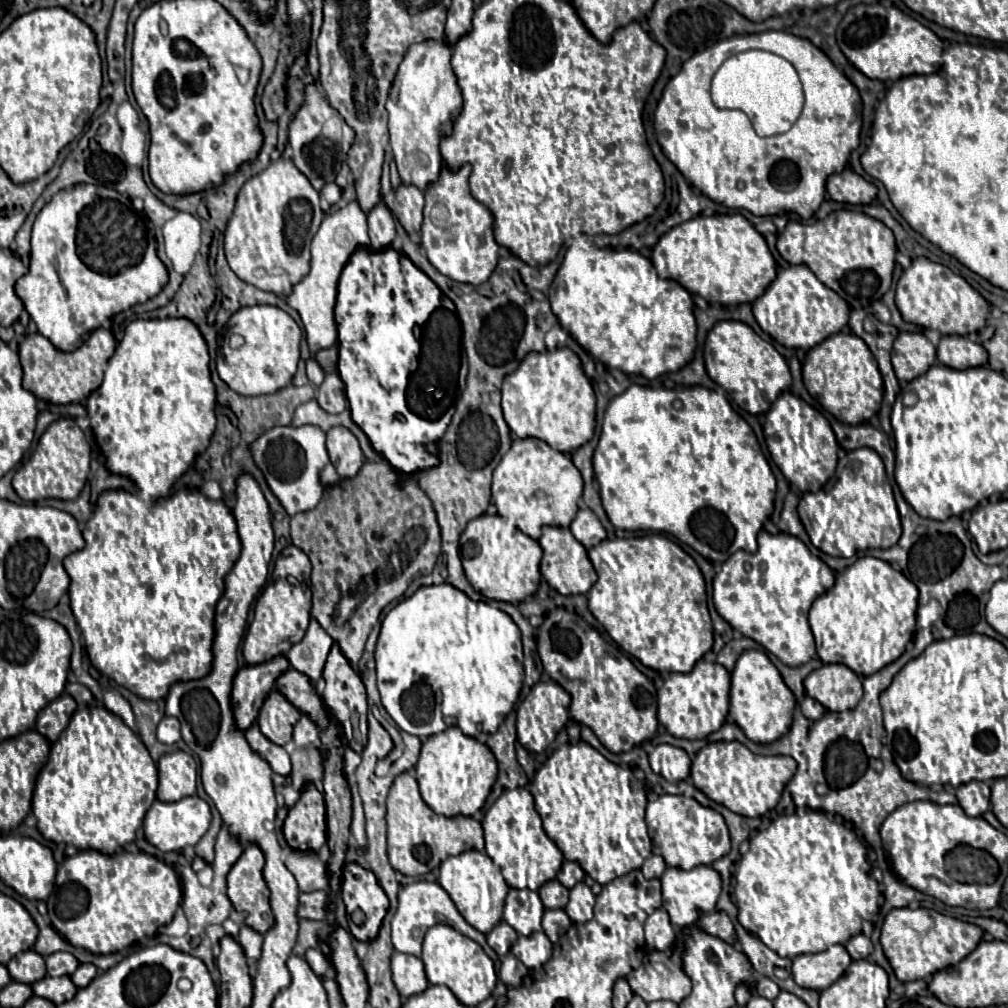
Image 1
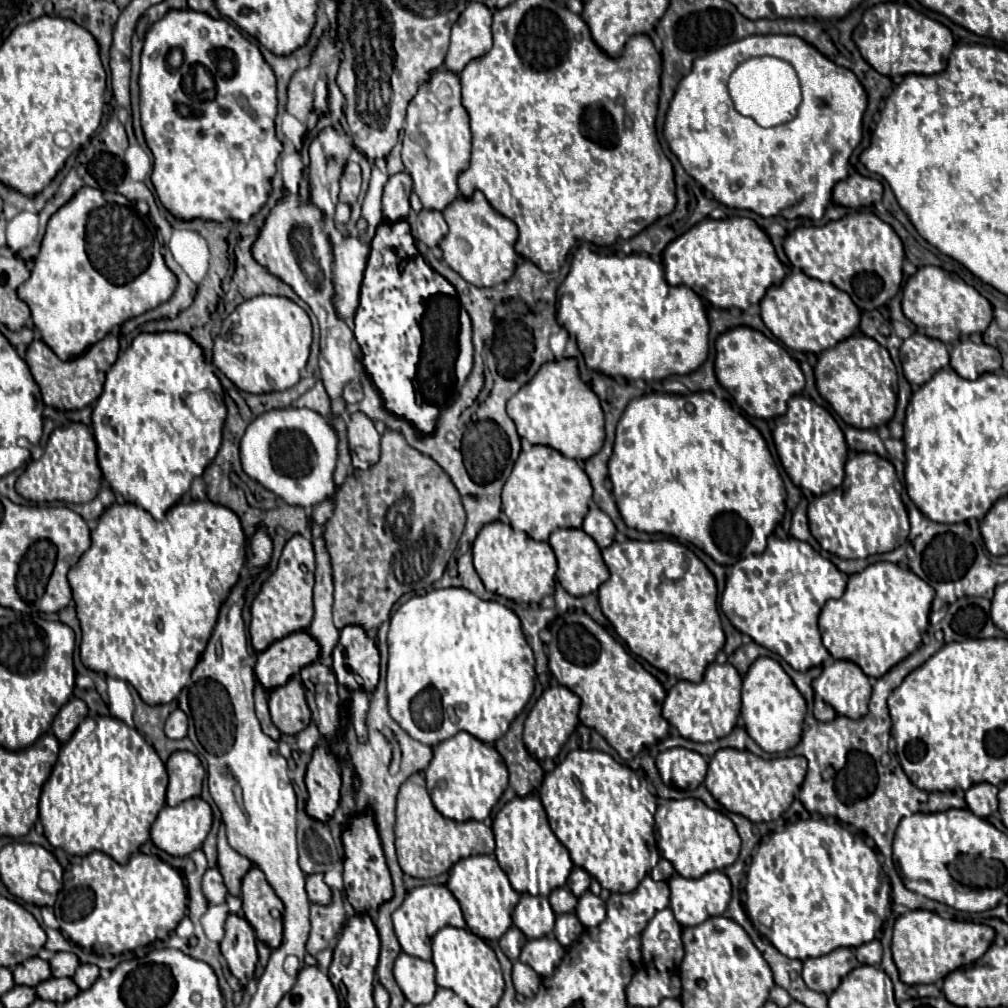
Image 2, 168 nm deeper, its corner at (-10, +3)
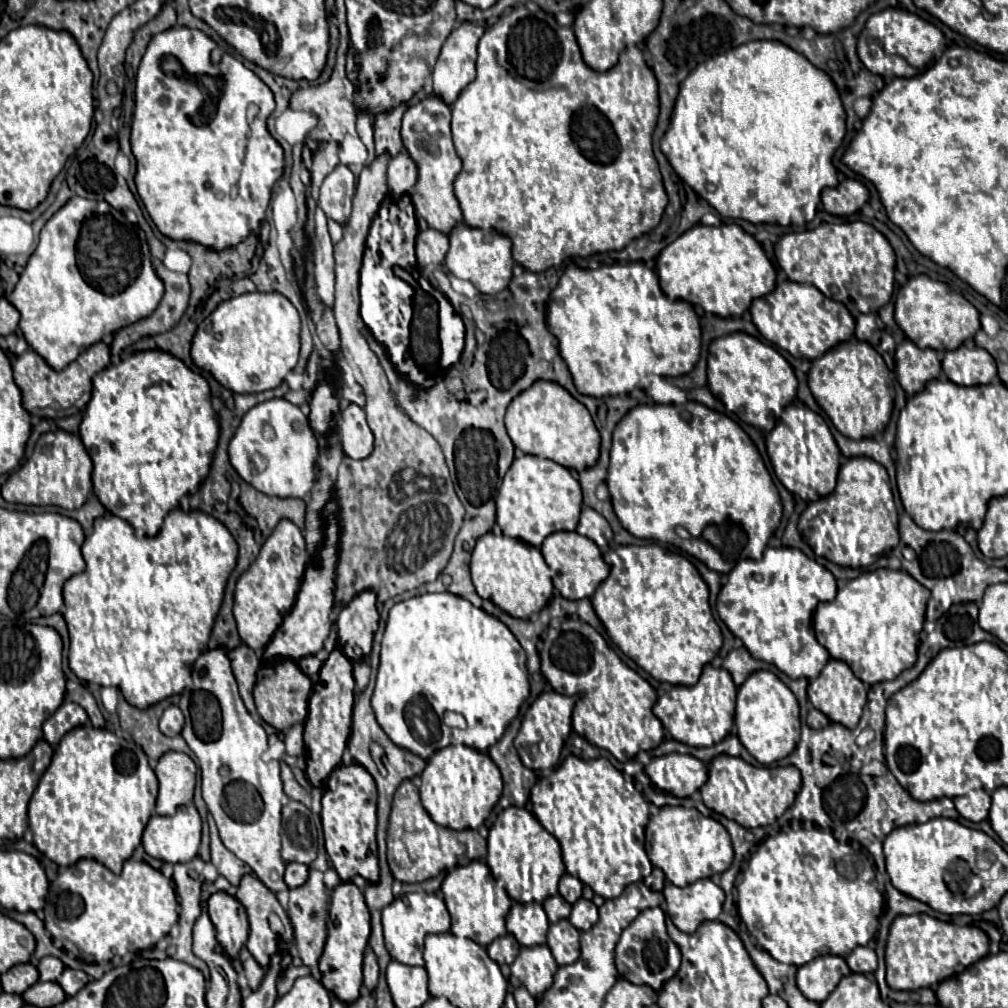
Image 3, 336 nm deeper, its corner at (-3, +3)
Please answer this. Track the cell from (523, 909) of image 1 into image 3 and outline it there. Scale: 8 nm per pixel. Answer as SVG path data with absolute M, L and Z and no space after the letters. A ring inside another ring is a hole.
M514 902L506 918L508 932L526 948L544 944L549 926L550 922L544 914L543 906L536 902L532 904Z

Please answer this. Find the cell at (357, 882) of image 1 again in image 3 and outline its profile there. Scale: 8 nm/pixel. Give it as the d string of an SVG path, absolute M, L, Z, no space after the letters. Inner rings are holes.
M356 762L342 766L338 764L326 784L322 794L322 828L324 828L324 840L328 856L340 874L342 880L352 880L356 874L366 878L368 882L376 882L378 878L378 854L376 854L376 782L368 774L368 770Z

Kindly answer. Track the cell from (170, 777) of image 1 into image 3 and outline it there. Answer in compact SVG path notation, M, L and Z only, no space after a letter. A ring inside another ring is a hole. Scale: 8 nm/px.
M168 752L158 760L154 768L160 782L160 792L156 800L156 814L172 816L178 806L190 804L196 784L196 764L190 756L180 752Z

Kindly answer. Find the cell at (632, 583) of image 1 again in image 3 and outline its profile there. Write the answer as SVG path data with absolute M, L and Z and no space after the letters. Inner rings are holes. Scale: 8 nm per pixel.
M658 544L644 546L616 546L604 554L610 566L608 578L596 588L592 606L602 620L612 642L654 680L676 686L694 686L702 668L711 664L712 658L722 648L722 634L712 616L709 590L698 570L678 552L664 552Z

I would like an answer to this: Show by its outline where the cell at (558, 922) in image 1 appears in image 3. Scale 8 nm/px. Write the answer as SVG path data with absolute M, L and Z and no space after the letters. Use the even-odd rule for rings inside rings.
M560 920L550 926L546 944L552 950L558 966L574 964L580 958L580 942L578 940L580 940L580 934L568 920Z

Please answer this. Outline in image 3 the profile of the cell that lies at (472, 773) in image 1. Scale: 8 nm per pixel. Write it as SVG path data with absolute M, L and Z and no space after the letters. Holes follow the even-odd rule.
M464 744L446 746L438 750L426 762L426 768L420 778L420 800L424 810L436 824L452 830L476 830L478 826L482 826L502 794L500 770L492 762L492 758Z

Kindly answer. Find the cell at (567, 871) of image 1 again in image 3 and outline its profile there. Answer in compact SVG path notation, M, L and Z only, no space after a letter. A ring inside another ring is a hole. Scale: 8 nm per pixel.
M564 874L562 880L560 880L560 896L566 902L574 904L582 896L582 882L578 878L570 876L570 874Z

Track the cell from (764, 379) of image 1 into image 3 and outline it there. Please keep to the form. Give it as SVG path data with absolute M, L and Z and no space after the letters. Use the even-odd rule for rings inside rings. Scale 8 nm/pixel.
M734 332L716 338L710 344L708 386L728 412L736 414L742 422L762 432L770 432L780 420L782 410L796 398L798 380L792 366L778 350L774 350L770 344L760 342L754 336Z

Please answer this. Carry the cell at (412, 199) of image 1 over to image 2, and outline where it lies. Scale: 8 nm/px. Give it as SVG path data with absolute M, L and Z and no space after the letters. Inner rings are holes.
M423 208L421 212L417 212L417 222L415 222L417 242L425 246L437 246L445 234L447 234L447 222L439 210Z

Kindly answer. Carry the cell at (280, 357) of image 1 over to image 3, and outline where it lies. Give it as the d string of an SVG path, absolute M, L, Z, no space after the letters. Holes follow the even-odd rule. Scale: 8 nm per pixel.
M246 292L224 300L200 322L192 338L192 362L210 372L224 388L238 394L272 390L296 366L300 350L300 316L292 302L276 292Z

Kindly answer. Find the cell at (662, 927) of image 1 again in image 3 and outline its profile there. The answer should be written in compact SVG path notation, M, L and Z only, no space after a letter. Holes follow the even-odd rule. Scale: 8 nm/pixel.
M660 908L642 910L640 916L622 932L616 944L616 968L618 974L632 984L646 984L660 990L680 968L680 948L670 940L664 924L664 912Z

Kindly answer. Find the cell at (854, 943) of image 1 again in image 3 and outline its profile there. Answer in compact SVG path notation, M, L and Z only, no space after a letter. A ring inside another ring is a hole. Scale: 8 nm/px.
M858 946L848 958L846 958L848 966L852 972L856 974L874 974L878 967L878 958L876 952L868 946Z

